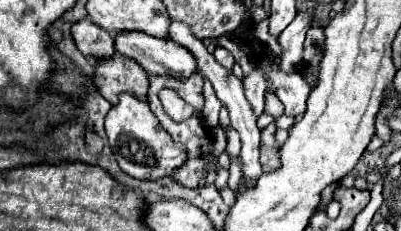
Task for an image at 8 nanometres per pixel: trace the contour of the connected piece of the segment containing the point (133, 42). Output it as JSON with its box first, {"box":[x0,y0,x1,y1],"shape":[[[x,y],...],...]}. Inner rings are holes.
{"box":[116,33,198,79],"shape":[[[118,33],[116,51],[134,59],[148,75],[186,79],[198,71],[194,55],[172,39],[154,39],[146,33]]]}

